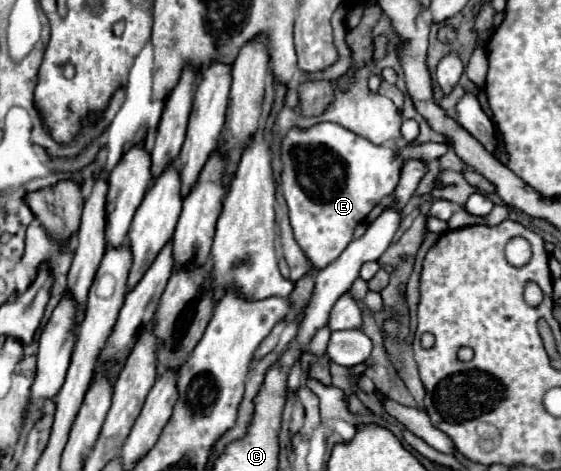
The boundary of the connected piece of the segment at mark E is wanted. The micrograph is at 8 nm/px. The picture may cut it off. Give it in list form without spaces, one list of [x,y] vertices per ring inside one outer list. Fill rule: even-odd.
[[[319,122],[311,128],[299,128],[293,126],[283,142],[281,142],[281,190],[285,196],[285,202],[289,206],[289,218],[295,232],[297,244],[303,248],[307,258],[315,268],[329,266],[353,239],[353,230],[366,219],[373,206],[383,198],[389,196],[397,182],[401,168],[407,160],[421,158],[421,160],[435,160],[447,152],[447,144],[409,144],[403,148],[387,148],[387,146],[375,146],[367,142],[365,138],[359,138],[357,134],[351,134],[347,128],[331,122]]]

